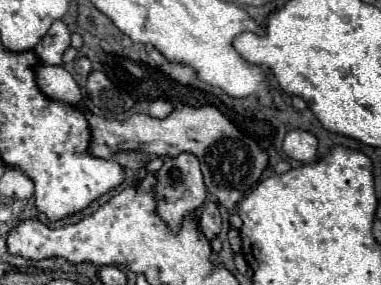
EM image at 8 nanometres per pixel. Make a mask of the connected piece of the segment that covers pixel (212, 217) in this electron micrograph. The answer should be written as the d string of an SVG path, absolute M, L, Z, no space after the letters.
M207 202L199 212L199 230L207 240L213 240L221 232L221 216L215 202Z

